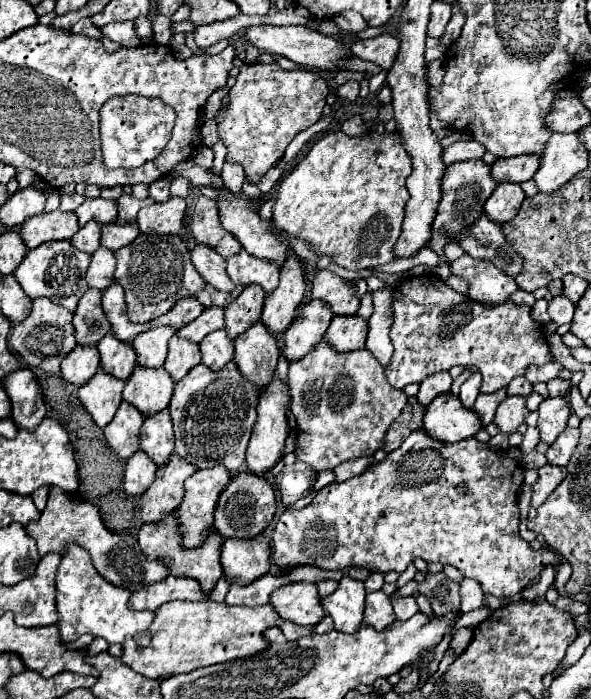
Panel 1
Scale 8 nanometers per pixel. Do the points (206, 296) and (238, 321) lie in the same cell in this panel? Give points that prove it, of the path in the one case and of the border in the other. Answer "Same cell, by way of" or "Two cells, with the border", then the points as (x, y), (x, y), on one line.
Two cells, with the border (224, 307), (227, 307), (237, 299), (237, 296), (243, 291), (243, 287)

